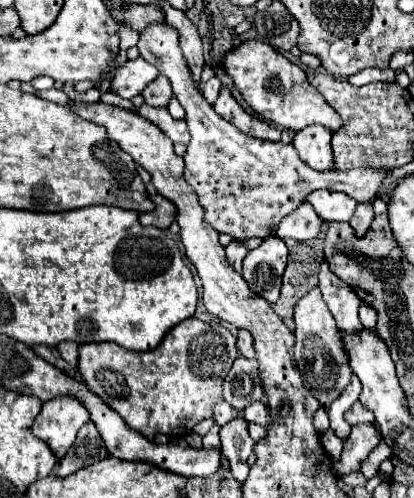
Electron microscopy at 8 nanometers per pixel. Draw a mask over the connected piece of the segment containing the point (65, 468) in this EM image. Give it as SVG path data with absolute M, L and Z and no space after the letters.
M88 421L76 435L76 441L68 449L68 453L58 463L56 475L68 477L70 473L76 473L78 469L84 469L92 463L98 463L100 459L108 457L106 445L92 421Z

